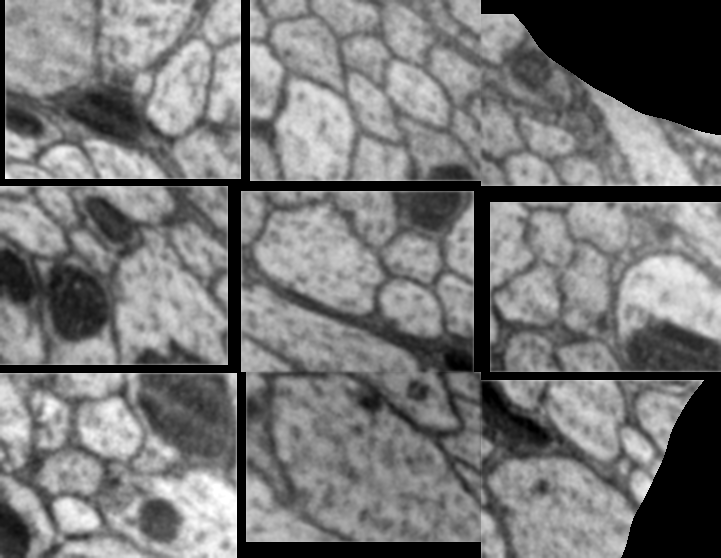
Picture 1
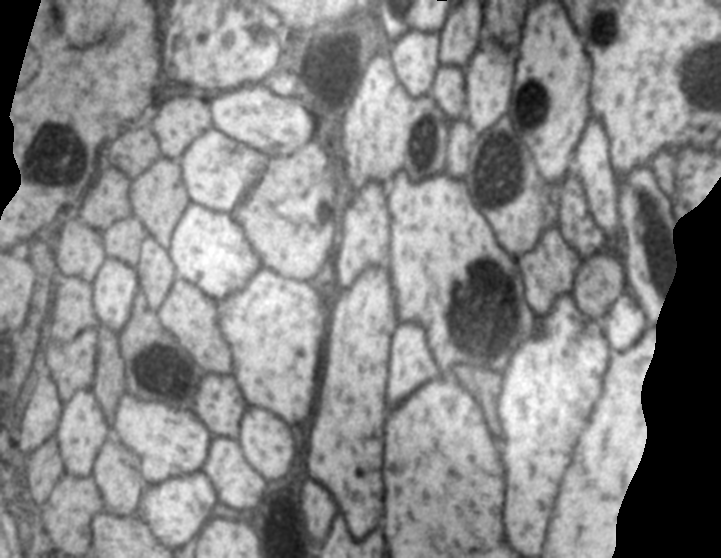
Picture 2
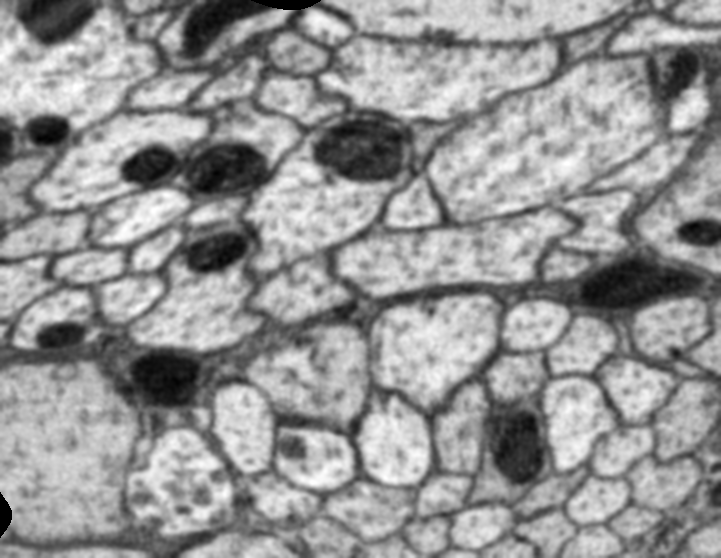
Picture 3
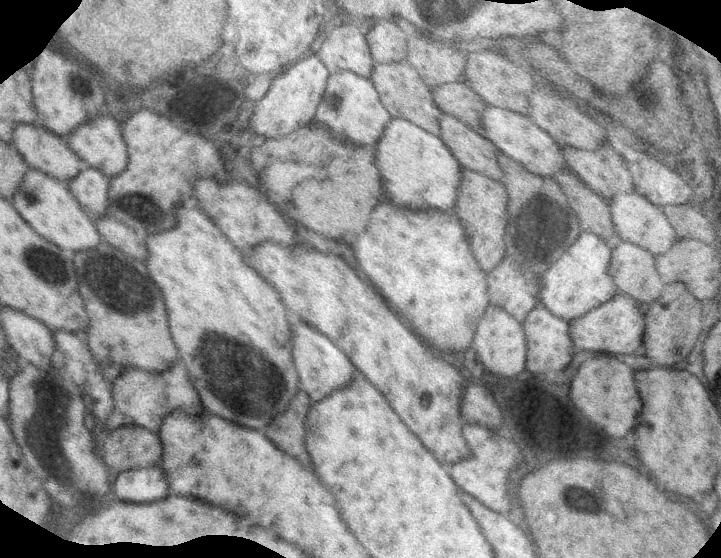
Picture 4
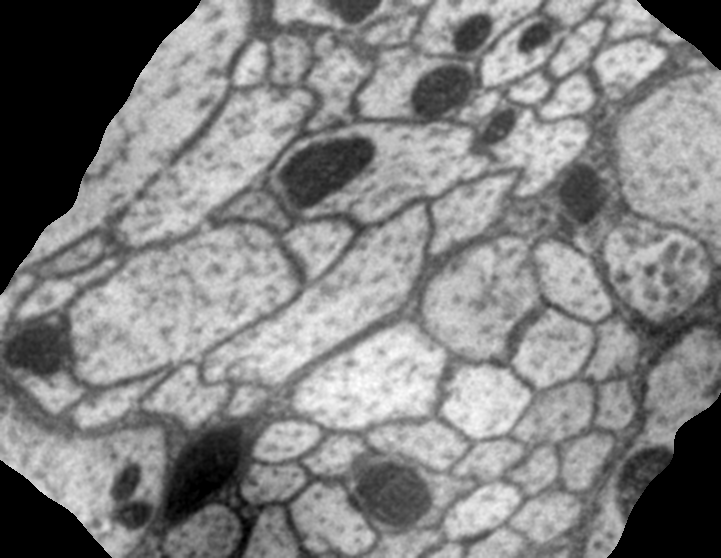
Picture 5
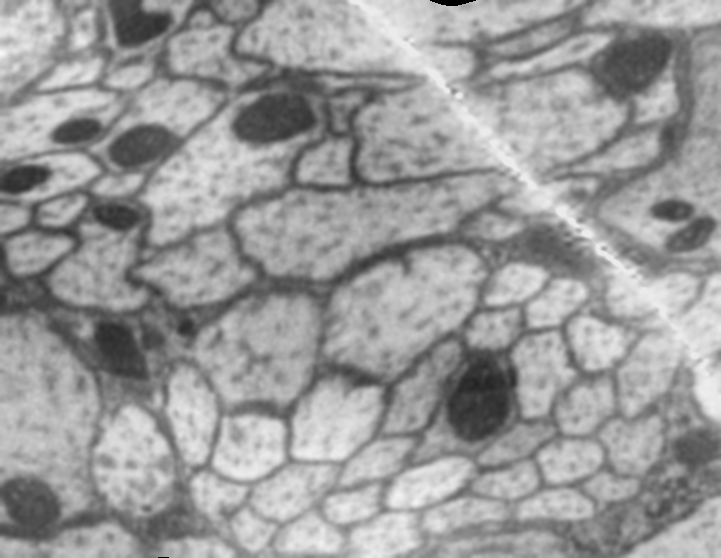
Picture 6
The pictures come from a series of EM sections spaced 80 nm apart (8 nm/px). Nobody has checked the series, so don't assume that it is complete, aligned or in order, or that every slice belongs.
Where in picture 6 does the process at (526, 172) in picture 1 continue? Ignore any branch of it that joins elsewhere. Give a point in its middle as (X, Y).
(565, 461)

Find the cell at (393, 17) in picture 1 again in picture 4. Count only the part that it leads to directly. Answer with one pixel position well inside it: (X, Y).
(491, 76)

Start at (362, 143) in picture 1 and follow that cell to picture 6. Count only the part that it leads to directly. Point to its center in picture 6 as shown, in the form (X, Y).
(417, 394)

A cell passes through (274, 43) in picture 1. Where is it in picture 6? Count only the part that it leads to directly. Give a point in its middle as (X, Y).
(294, 489)

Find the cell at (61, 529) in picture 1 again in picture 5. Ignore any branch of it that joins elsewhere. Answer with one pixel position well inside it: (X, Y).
(252, 67)

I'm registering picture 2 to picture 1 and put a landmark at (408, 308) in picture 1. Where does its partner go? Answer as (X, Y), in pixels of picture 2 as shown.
(267, 435)

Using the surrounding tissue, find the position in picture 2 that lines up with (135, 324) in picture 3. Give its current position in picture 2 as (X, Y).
(391, 55)

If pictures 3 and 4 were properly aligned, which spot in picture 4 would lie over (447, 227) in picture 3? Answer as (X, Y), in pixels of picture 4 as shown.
(372, 381)

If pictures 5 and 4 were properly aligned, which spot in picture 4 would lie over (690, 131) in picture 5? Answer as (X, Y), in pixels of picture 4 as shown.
(113, 6)

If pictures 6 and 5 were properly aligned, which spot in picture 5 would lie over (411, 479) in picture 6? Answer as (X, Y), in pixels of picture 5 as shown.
(483, 499)

